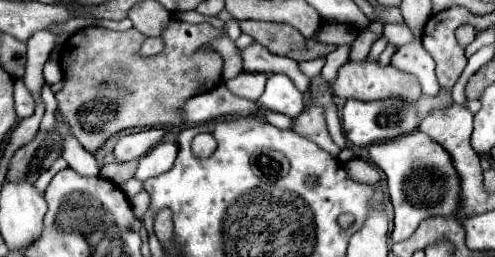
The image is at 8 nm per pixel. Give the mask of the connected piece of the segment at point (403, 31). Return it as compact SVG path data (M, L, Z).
M385 24L383 35L387 38L389 43L394 44L395 46L397 44L396 40L400 40L400 45L402 40L412 40L414 38L411 30L404 24Z

